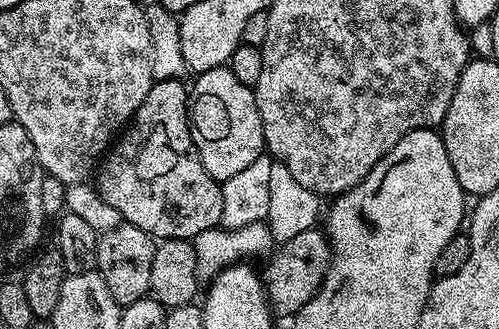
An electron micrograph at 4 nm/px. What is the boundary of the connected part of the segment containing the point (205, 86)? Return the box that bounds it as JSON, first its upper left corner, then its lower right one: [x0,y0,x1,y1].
[189,66,266,182]

